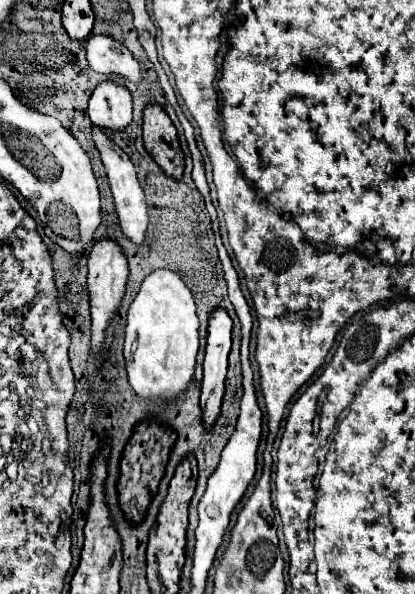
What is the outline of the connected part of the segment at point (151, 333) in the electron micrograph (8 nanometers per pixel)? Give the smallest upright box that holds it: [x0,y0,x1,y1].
[124,270,198,402]

